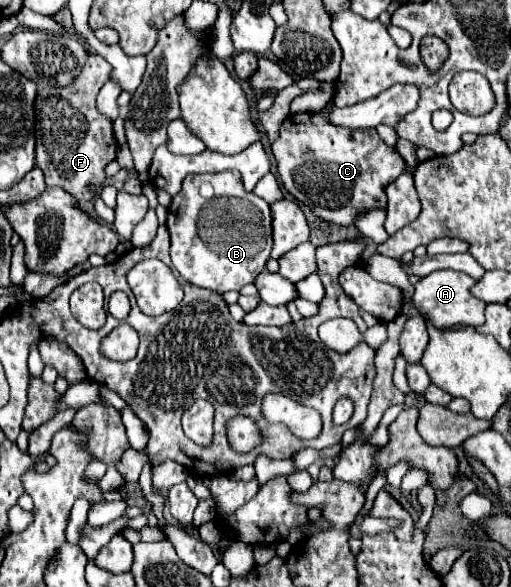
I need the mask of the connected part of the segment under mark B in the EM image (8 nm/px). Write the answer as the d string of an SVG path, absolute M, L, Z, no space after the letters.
M239 171L187 175L169 211L167 229L171 233L171 259L185 281L225 293L239 291L265 271L265 261L273 247L271 207L265 199L243 189Z

